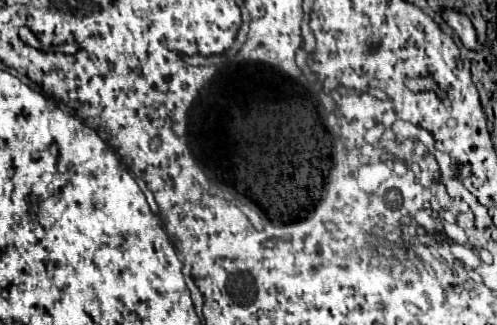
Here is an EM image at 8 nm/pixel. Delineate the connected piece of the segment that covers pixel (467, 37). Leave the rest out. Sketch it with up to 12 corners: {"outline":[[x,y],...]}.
{"outline":[[443,10],[443,20],[467,48],[479,48],[475,28],[465,14]]}

